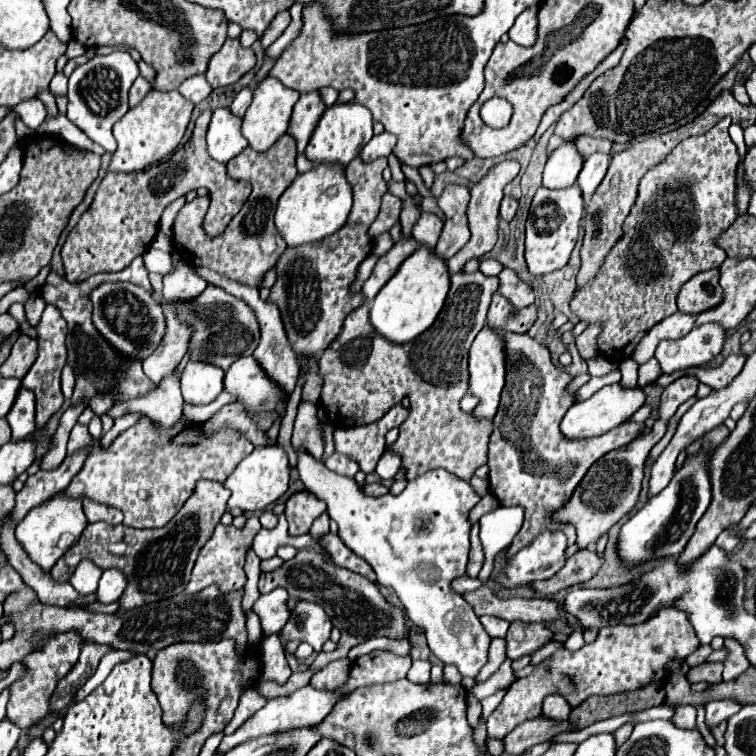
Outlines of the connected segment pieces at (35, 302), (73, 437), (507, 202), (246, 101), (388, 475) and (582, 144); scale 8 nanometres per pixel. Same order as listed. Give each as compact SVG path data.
M31 295L31 297L29 297L29 301L25 303L27 323L29 323L31 327L37 327L37 321L41 319L41 313L43 313L43 309L45 309L45 303L43 303L43 299L41 299L41 297L35 297L35 295Z
M77 423L77 425L71 429L71 435L69 435L69 445L67 445L67 453L75 453L77 449L87 447L89 443L91 443L91 437L89 437L87 425Z
M503 197L501 201L501 219L511 221L517 213L517 201L513 197Z
M245 87L243 91L239 91L239 93L237 93L237 97L235 97L235 99L233 99L233 103L231 103L231 111L233 111L235 115L243 117L243 115L245 115L245 111L247 111L247 107L251 105L251 97L253 97L253 89Z
M385 451L385 455L379 459L375 471L381 479L393 479L397 475L399 467L401 467L401 457L393 451Z
M579 137L577 139L577 149L583 157L589 157L591 153L597 153L597 151L609 153L611 145L613 145L613 141L609 141L609 139L595 139L595 137Z

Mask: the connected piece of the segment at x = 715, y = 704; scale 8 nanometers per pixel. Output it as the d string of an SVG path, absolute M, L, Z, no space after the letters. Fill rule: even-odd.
M725 697L725 699L715 699L705 705L707 711L707 725L717 725L723 719L729 719L741 709L741 703L737 699Z

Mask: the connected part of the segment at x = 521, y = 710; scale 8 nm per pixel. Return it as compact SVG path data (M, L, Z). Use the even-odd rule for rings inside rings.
M663 609L647 623L635 627L603 627L599 629L599 637L591 645L583 645L579 651L567 651L565 647L561 647L543 663L539 663L531 675L515 679L499 707L489 715L487 733L489 737L503 739L519 723L539 717L543 699L547 695L561 695L567 699L571 709L575 709L589 695L609 697L637 691L649 683L665 683L667 663L675 659L685 661L697 647L699 641L693 633L693 627L689 625L685 613L677 609Z

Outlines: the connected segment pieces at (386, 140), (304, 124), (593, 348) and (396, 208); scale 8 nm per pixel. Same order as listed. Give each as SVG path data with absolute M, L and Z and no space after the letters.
M383 131L379 135L373 135L373 139L361 149L361 157L363 157L363 161L373 161L373 159L383 157L383 155L387 157L387 155L393 153L395 143L397 143L397 137L393 137L387 131Z
M319 91L301 93L301 97L293 109L293 119L291 119L291 127L289 127L289 135L295 137L299 153L305 151L307 141L311 139L313 127L317 125L323 111L325 111L325 103L321 101Z
M593 323L577 337L577 347L579 347L579 353L583 359L593 359L599 355L597 346L599 333L601 333L601 323Z
M387 191L387 193L383 195L381 211L379 211L377 219L373 221L373 225L371 225L371 229L369 229L371 239L377 239L383 231L389 231L389 229L399 221L399 213L401 213L401 201Z

